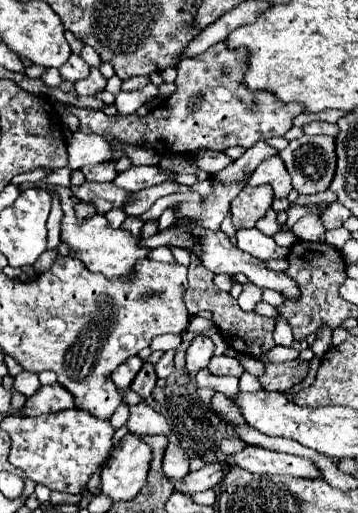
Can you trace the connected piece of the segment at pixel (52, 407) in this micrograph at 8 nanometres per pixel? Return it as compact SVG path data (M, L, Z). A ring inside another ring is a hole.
M59 383L53 385L41 385L35 395L31 395L23 405L25 417L37 417L43 413L55 413L63 409L71 409L73 397L67 389L63 389Z

